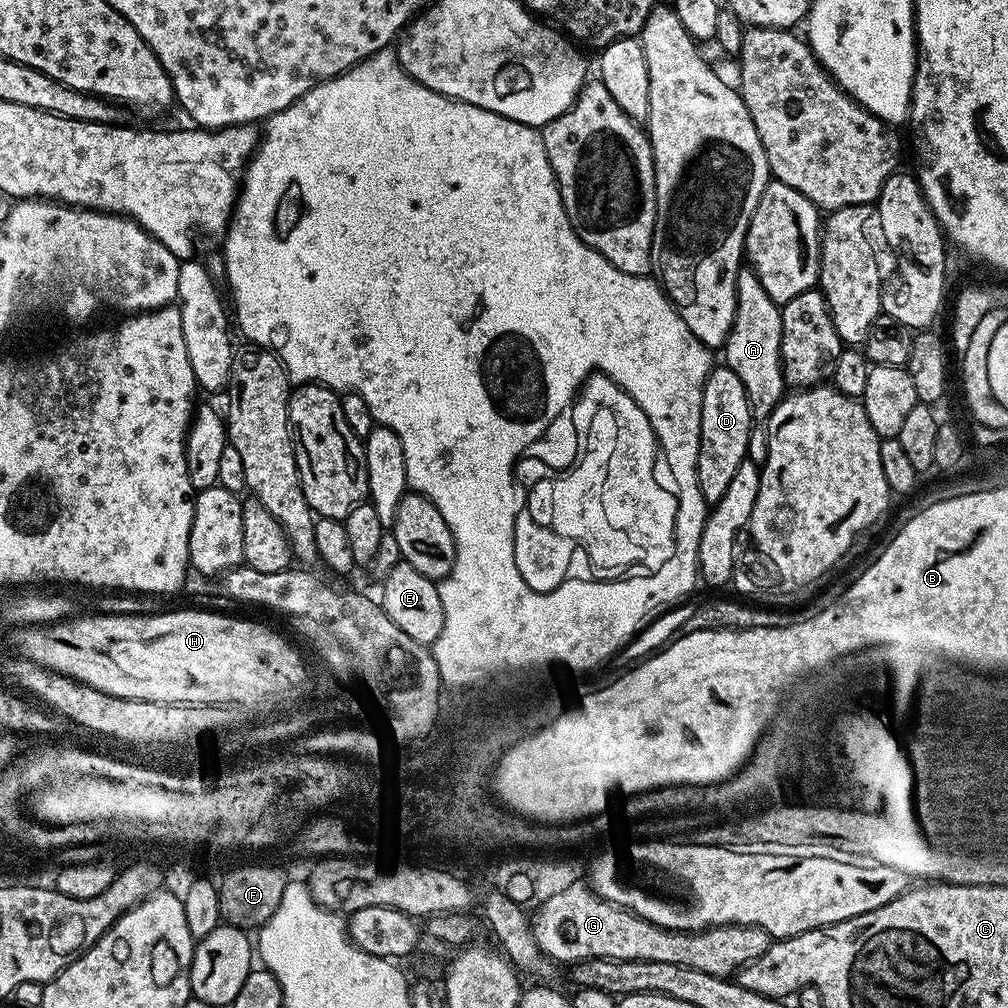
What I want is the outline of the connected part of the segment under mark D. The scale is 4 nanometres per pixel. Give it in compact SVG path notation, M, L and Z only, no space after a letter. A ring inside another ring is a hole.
M727 366L713 367L709 372L706 382L702 386L702 418L700 419L700 445L698 446L698 458L696 459L696 477L698 478L698 490L702 494L705 505L717 504L726 494L726 490L733 480L734 474L738 474L738 466L742 466L748 454L748 439L752 433L754 421L752 411L746 398L746 386Z

